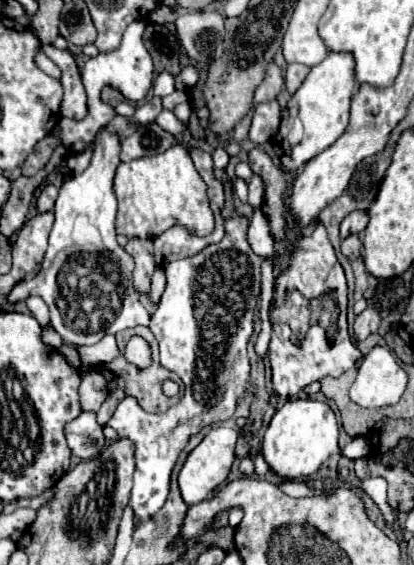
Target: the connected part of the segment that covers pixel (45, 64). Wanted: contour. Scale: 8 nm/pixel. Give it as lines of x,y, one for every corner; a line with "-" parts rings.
37,54
37,66
45,72
45,74
49,74
49,76
53,76
53,78
57,78
59,80
59,68
55,66
55,62
51,62
45,54

